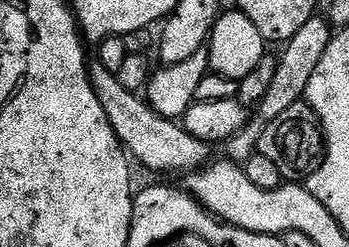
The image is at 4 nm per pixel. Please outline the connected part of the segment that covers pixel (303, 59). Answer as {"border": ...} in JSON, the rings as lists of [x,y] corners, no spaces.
{"border":[[[316,16],[292,36],[292,40],[281,47],[282,54],[277,55],[278,67],[276,77],[272,79],[272,85],[268,87],[268,92],[264,92],[264,100],[259,102],[253,111],[252,117],[247,121],[246,127],[236,136],[232,136],[224,144],[226,150],[225,157],[237,164],[244,164],[258,150],[258,142],[264,136],[264,128],[276,120],[292,104],[303,101],[308,88],[308,80],[312,80],[312,72],[316,72],[316,64],[320,64],[320,56],[328,52],[328,44],[332,37],[332,27],[325,18]]]}

